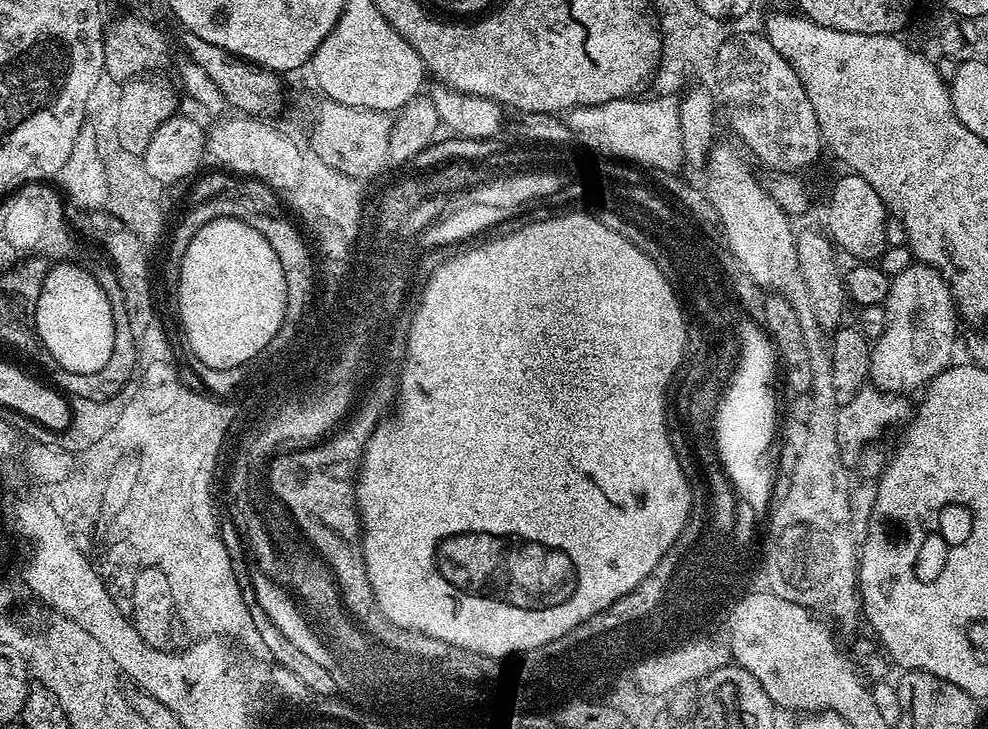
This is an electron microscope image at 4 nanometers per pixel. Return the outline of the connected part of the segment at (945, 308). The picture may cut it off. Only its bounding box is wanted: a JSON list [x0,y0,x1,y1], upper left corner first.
[868,262,958,394]

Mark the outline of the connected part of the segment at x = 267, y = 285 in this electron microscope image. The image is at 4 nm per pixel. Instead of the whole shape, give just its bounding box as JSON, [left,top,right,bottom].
[176,218,286,368]

